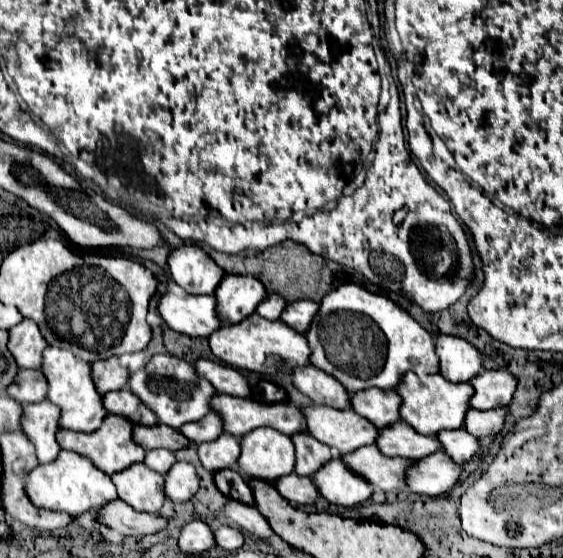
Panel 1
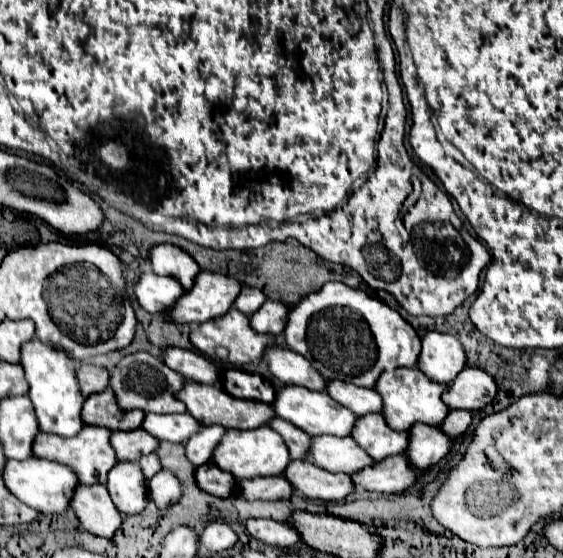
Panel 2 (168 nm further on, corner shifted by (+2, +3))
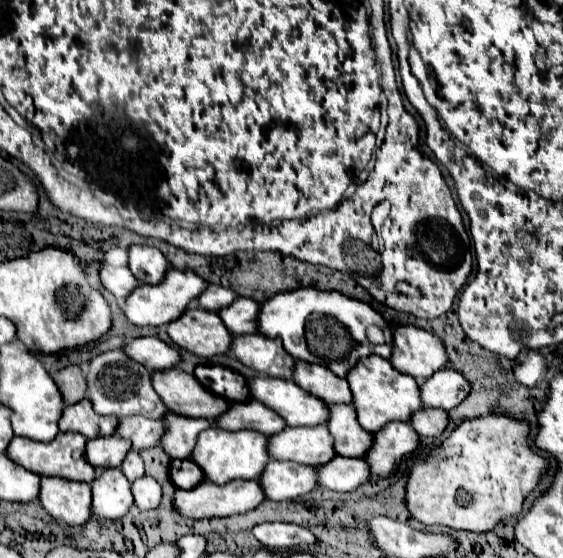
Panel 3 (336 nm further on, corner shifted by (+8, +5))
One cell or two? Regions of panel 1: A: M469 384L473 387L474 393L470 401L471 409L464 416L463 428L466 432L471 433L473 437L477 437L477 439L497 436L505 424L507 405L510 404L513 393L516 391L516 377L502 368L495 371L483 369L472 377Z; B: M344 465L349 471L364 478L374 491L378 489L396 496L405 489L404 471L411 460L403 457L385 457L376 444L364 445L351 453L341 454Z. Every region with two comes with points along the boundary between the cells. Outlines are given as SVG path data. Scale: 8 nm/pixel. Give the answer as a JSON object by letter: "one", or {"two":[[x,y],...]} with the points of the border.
{"A":{"two":[[471,408],[479,410],[499,406],[505,408]]},"B":"one"}

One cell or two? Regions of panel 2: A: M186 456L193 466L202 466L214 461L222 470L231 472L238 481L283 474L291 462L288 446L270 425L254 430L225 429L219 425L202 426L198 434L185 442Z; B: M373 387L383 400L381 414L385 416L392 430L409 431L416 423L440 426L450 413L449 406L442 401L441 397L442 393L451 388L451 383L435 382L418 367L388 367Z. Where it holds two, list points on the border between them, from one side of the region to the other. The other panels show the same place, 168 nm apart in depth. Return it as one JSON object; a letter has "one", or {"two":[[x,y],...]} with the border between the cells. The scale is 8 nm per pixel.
{"A":{"two":[[227,429],[213,451],[213,460]]},"B":"one"}

